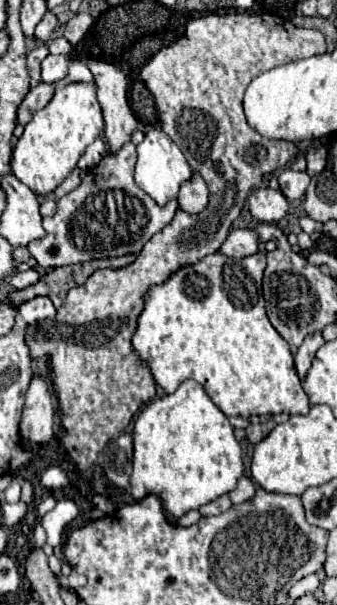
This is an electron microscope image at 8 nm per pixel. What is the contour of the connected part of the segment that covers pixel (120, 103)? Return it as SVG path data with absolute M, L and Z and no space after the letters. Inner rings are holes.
M91 57L85 61L97 83L97 99L105 117L105 137L109 149L117 151L137 129L137 119L127 101L129 77L113 63Z

